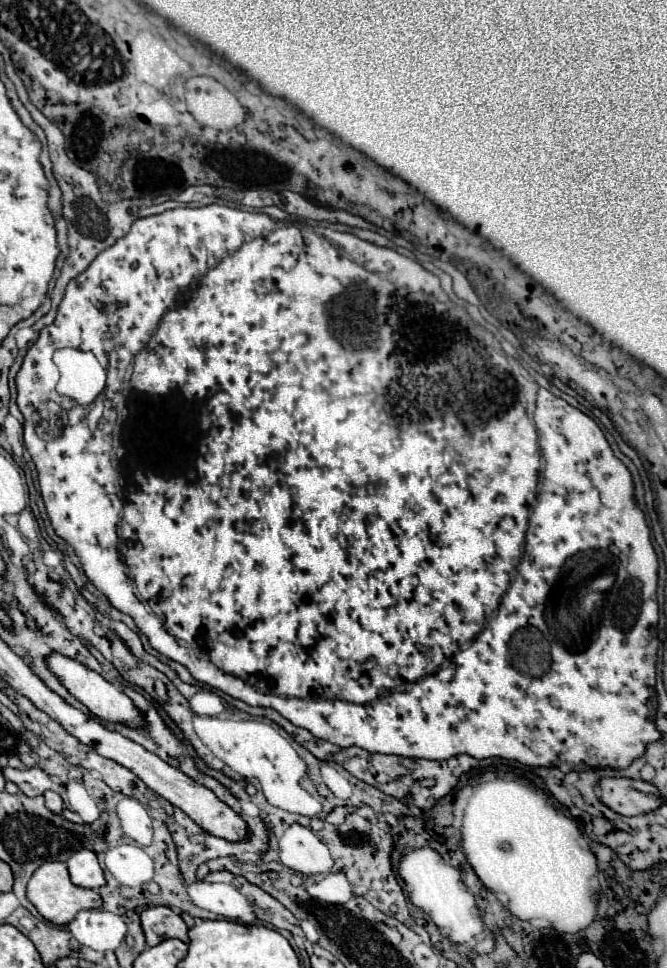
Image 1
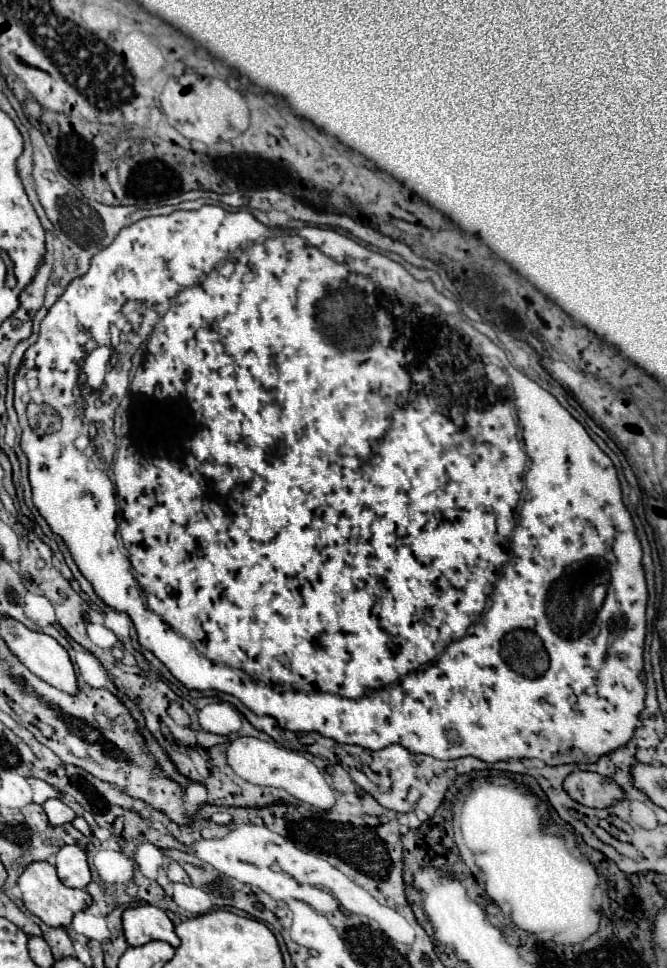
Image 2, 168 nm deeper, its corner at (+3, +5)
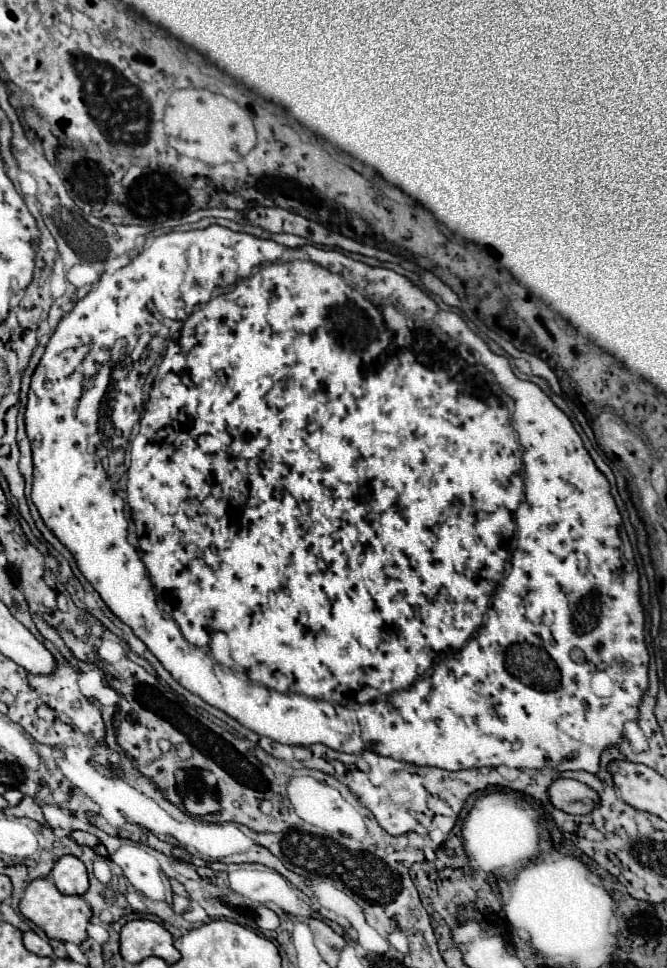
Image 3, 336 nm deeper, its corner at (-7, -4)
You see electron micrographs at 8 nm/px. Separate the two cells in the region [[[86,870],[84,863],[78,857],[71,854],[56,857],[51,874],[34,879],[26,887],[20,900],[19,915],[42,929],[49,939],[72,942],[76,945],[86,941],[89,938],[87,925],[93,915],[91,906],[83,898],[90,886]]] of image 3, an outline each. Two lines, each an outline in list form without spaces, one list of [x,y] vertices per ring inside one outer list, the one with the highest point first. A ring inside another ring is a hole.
[[[66,854],[56,857],[50,876],[62,895],[83,896],[90,886],[86,870],[84,863],[78,857]]]
[[[50,875],[31,881],[20,900],[19,909],[19,915],[42,929],[49,939],[80,945],[89,938],[87,925],[91,922],[93,915],[91,906],[89,906],[83,896],[62,895],[56,889],[56,885],[54,885]]]

